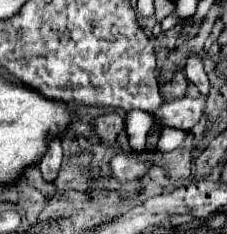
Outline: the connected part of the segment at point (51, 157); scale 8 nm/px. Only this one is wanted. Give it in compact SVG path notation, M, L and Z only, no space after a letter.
M55 139L49 143L49 149L43 157L43 161L39 163L39 169L41 169L41 175L47 183L55 183L55 179L59 177L59 171L61 171L61 157L63 157L63 149L61 149L61 141Z

